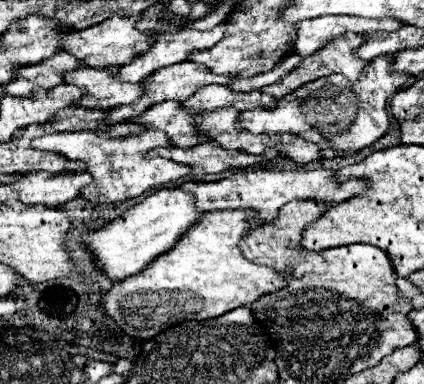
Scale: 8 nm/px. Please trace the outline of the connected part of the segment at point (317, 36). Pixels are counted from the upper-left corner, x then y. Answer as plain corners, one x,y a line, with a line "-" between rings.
320,16
312,20
302,20
296,24
296,44
292,46
298,56
310,56
312,52
320,50
326,46
330,40
344,36
348,32
360,32
360,34
370,34
378,30
394,32
402,24
394,18
360,18
360,16

